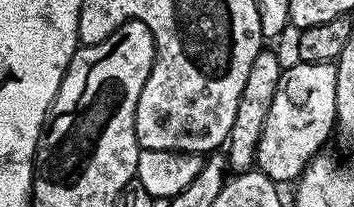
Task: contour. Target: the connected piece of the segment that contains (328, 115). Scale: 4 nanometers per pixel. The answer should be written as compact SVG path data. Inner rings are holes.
M330 62L305 64L284 70L273 96L273 108L265 120L261 140L255 149L255 166L277 184L294 183L315 156L324 148L327 137L336 129L335 101L337 72Z

